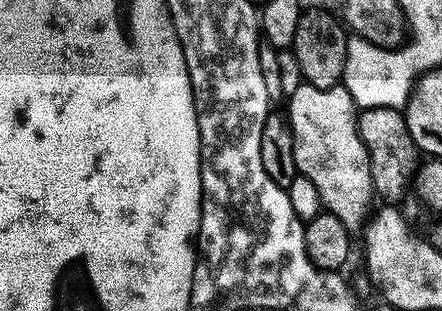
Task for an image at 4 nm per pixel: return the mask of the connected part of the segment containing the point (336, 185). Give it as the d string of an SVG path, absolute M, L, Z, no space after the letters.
M303 83L288 94L288 101L287 120L293 132L298 174L315 183L324 212L335 215L335 219L351 231L358 230L366 222L369 203L375 199L369 159L357 130L358 106L354 105L344 84L324 89Z

